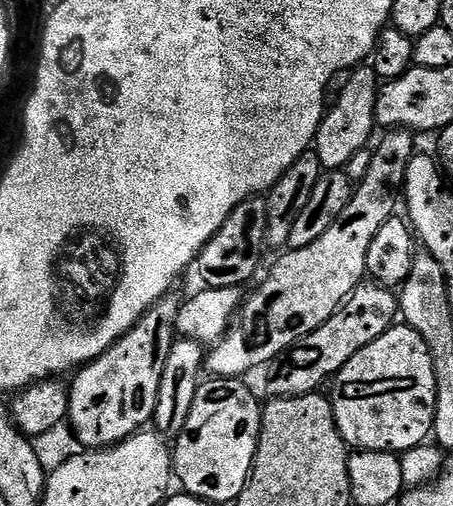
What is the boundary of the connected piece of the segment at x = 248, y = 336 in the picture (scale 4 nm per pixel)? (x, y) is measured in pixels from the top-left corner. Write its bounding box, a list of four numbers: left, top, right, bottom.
[206,128,415,378]

